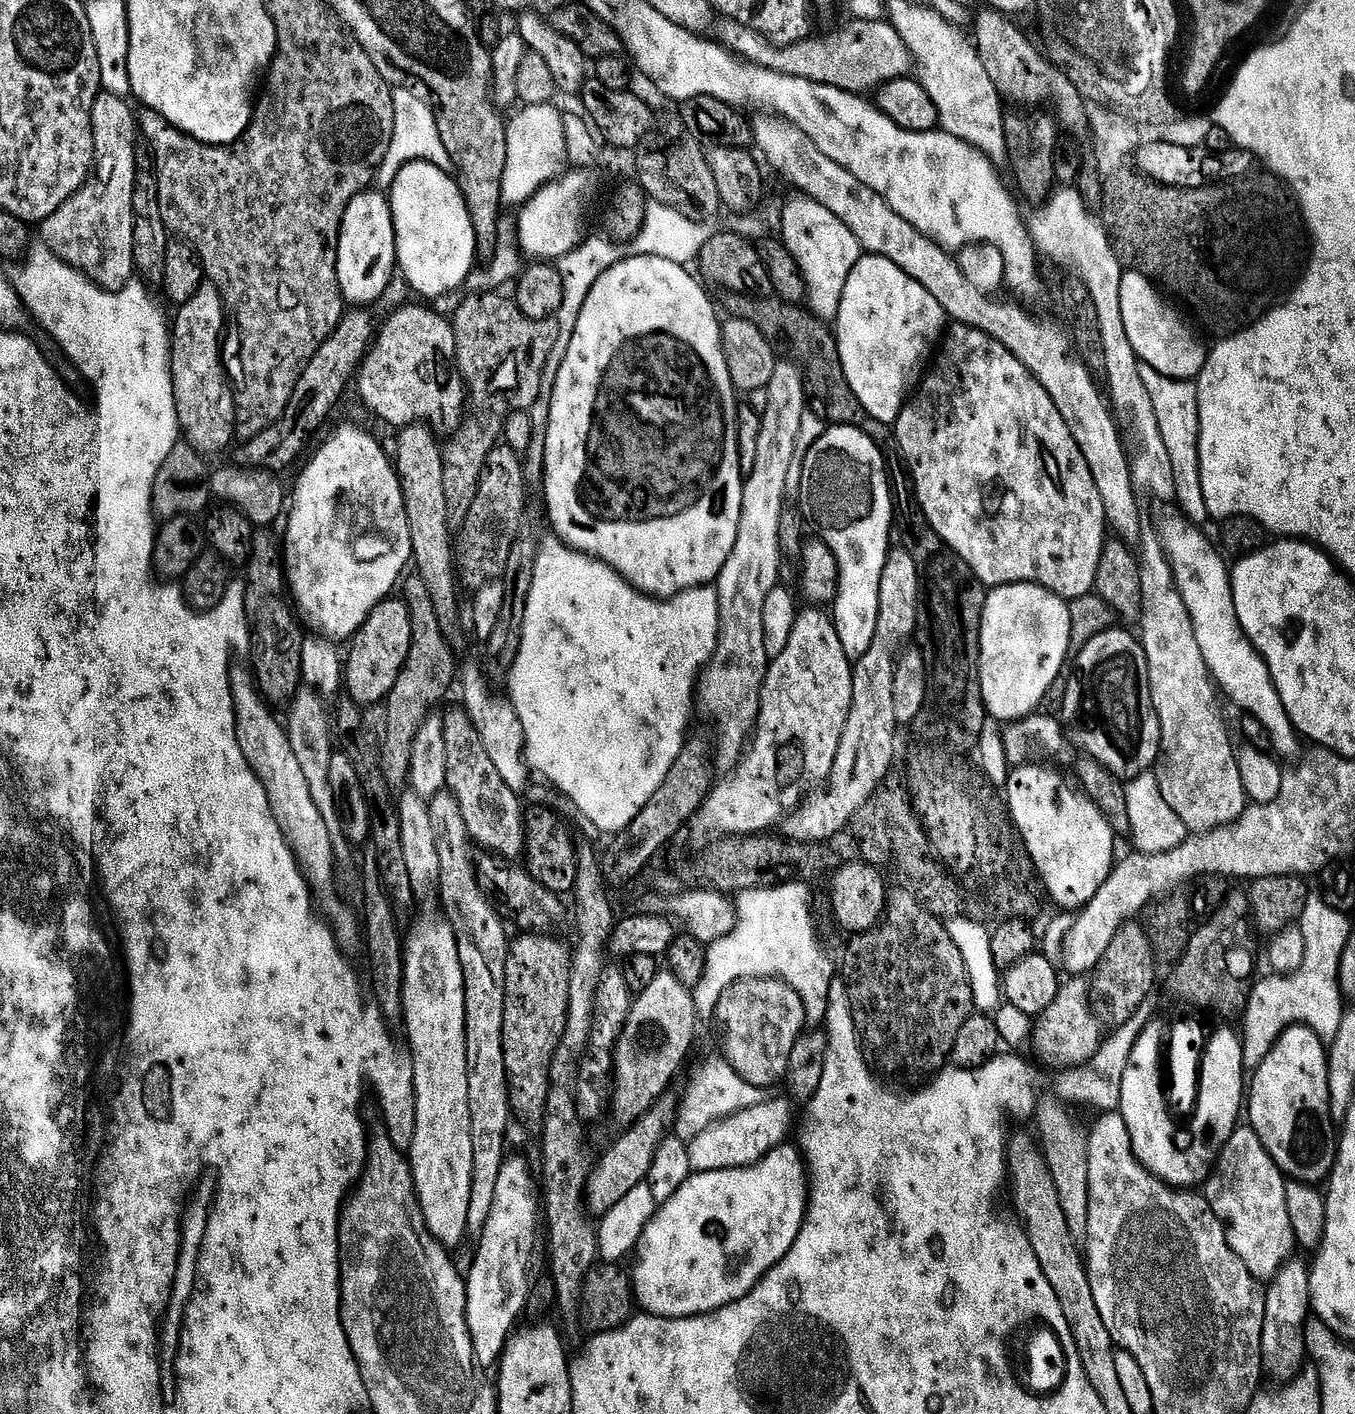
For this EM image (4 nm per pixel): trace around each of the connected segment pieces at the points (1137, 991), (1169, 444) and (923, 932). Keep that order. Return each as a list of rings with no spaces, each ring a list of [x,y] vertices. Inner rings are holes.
[[[1129,922],[1119,928],[1113,942],[1103,955],[1103,960],[1094,970],[1094,988],[1106,1000],[1114,998],[1118,1004],[1113,1017],[1119,1022],[1124,1022],[1134,1014],[1134,1006],[1149,994],[1150,990],[1157,987],[1159,981],[1158,953],[1151,936],[1138,922]],[[1143,990],[1146,990],[1144,992]]]
[[[1147,366],[1140,368],[1144,389],[1150,394],[1154,412],[1158,418],[1158,428],[1172,463],[1174,490],[1180,498],[1179,507],[1183,515],[1193,522],[1209,519],[1208,507],[1202,494],[1200,481],[1200,419],[1198,418],[1198,394],[1196,384],[1187,380],[1172,380],[1158,370]]]
[[[888,888],[888,903],[880,923],[849,940],[852,941],[844,952],[842,979],[848,984],[854,1020],[860,1020],[872,1056],[876,1056],[888,1072],[900,1072],[900,1076],[916,1076],[916,1072],[936,1068],[940,1060],[950,1060],[944,1052],[951,1057],[948,1048],[954,1050],[958,1030],[962,1030],[966,1018],[974,1015],[974,1005],[966,962],[947,932],[945,921],[934,914],[924,916],[908,892],[894,892]]]

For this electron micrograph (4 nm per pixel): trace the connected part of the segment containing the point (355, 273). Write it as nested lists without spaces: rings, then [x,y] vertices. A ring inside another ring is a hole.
[[[365,190],[350,202],[340,224],[338,246],[338,280],[345,301],[352,306],[372,306],[372,303],[392,284],[392,271],[397,271],[396,231],[392,217],[392,202],[387,195]]]

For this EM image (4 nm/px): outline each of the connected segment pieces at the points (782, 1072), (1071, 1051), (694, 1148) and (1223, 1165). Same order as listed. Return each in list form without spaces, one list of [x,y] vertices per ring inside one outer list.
[[[760,976],[737,981],[722,994],[715,1019],[721,1020],[728,1032],[724,1040],[724,1046],[728,1050],[726,1059],[738,1070],[738,1074],[742,1074],[742,1078],[746,1078],[746,1082],[768,1090],[771,1089],[771,1084],[776,1084],[779,1080],[781,1083],[787,1077],[791,1051],[794,1050],[795,1044],[806,1028],[803,1000],[787,981],[777,979],[775,976]]]
[[[1076,974],[1068,979],[1061,983],[1054,1002],[1050,1002],[1048,1009],[1039,1014],[1034,1024],[1034,1043],[1036,1042],[1037,1050],[1042,1055],[1057,1060],[1060,1066],[1081,1065],[1094,1058],[1106,1037],[1106,1029],[1100,1025],[1100,1020],[1092,1009],[1094,992],[1090,987],[1089,977]]]
[[[787,1097],[784,1098],[765,1099],[758,1106],[727,1116],[704,1130],[698,1138],[689,1143],[688,1152],[693,1171],[713,1172],[716,1169],[744,1168],[746,1165],[754,1165],[766,1153],[783,1143],[792,1124],[793,1106]]]
[[[1251,1126],[1237,1127],[1236,1133],[1226,1142],[1207,1181],[1206,1195],[1208,1203],[1228,1229],[1228,1241],[1232,1243],[1232,1249],[1255,1276],[1271,1278],[1286,1261],[1292,1259],[1298,1245],[1294,1226],[1290,1222],[1290,1210],[1286,1208],[1286,1177],[1276,1164],[1276,1158],[1268,1152],[1268,1147]]]

